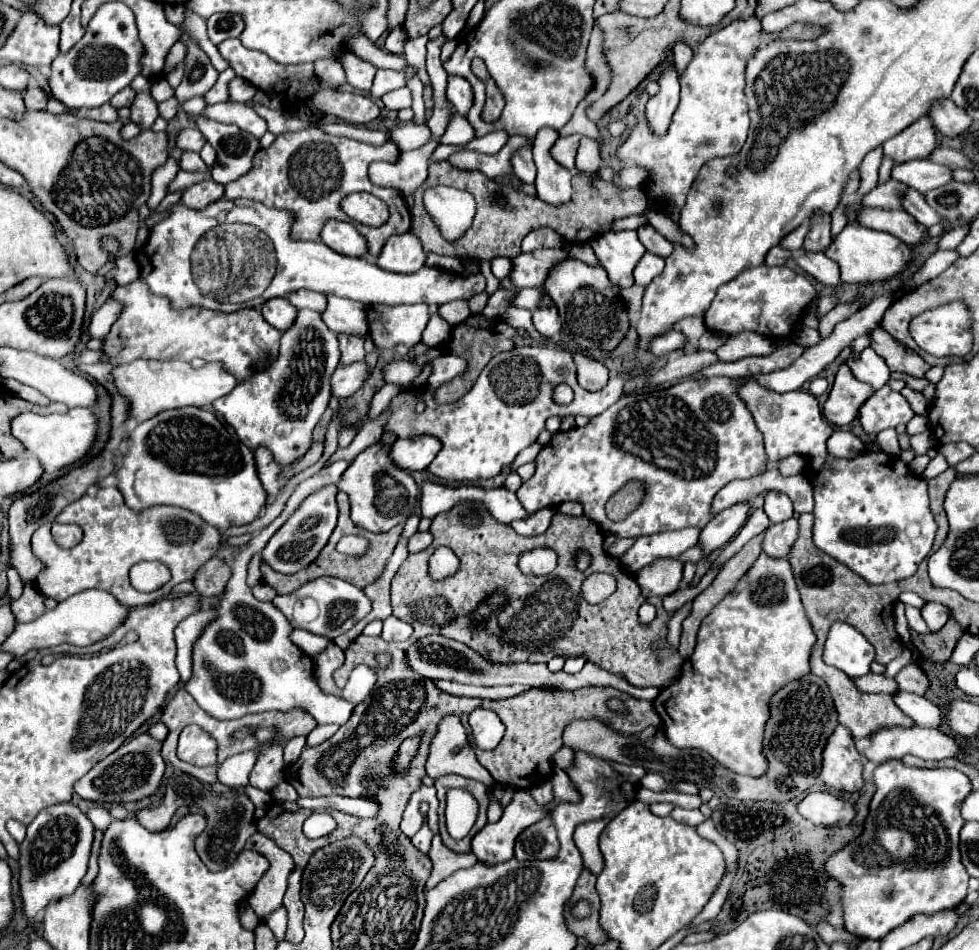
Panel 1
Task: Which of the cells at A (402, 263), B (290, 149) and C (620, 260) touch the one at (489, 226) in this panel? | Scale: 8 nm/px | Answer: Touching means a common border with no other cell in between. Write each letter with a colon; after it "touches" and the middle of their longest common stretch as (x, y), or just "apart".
A: touches (419, 240)
B: touches (410, 219)
C: touches (597, 235)

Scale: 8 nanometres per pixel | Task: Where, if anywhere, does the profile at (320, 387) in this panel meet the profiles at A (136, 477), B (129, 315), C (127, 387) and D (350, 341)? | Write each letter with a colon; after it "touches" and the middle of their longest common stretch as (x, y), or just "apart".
A: touches (242, 442)
B: touches (268, 362)
C: touches (224, 396)
D: touches (339, 348)

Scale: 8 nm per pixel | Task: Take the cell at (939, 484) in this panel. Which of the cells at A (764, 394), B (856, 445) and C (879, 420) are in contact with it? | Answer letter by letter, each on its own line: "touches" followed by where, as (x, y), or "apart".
A: touches (931, 511)
B: apart
C: apart

